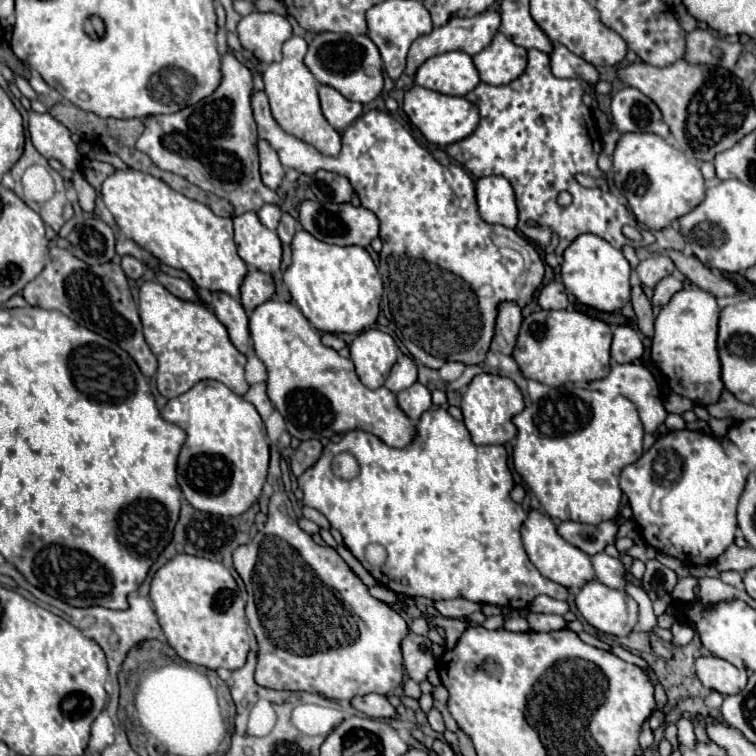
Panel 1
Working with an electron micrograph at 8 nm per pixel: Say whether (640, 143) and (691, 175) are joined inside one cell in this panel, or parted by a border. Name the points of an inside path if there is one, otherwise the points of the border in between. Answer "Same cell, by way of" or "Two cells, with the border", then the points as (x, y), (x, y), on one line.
Same cell, by way of (664, 166)

